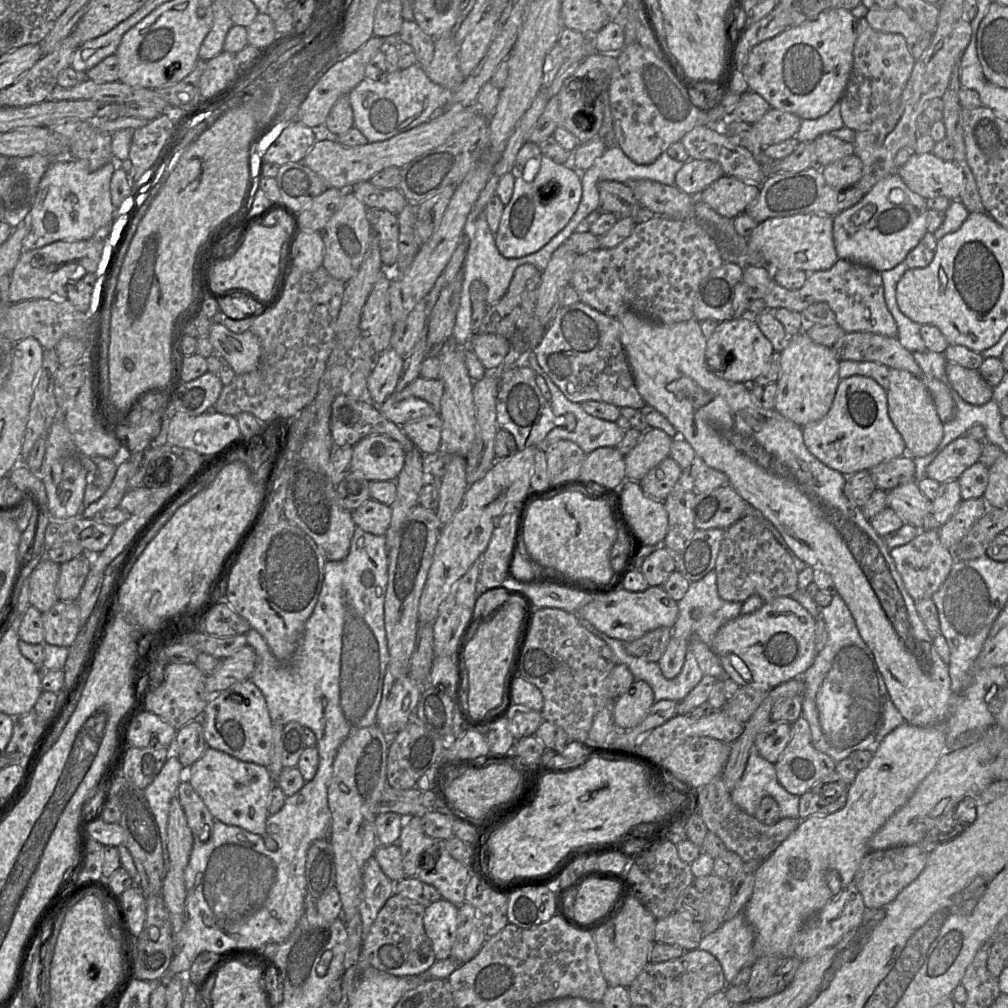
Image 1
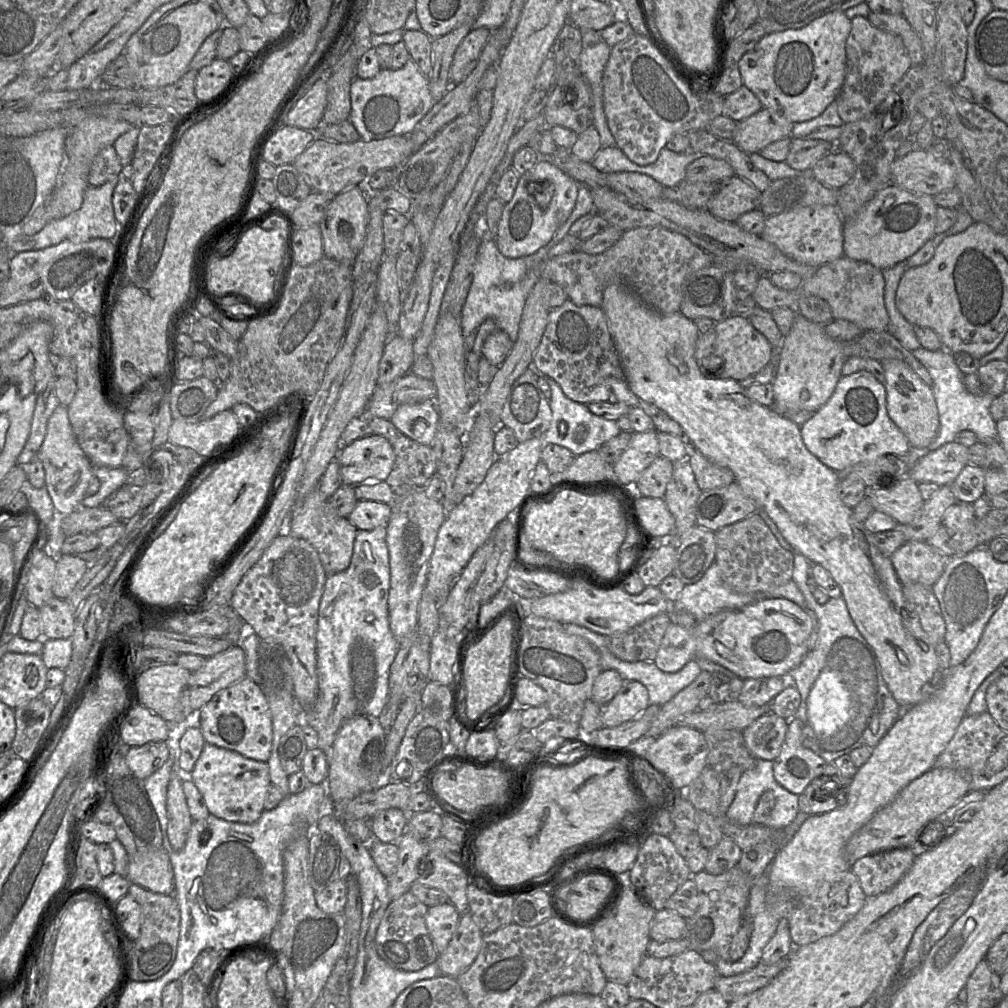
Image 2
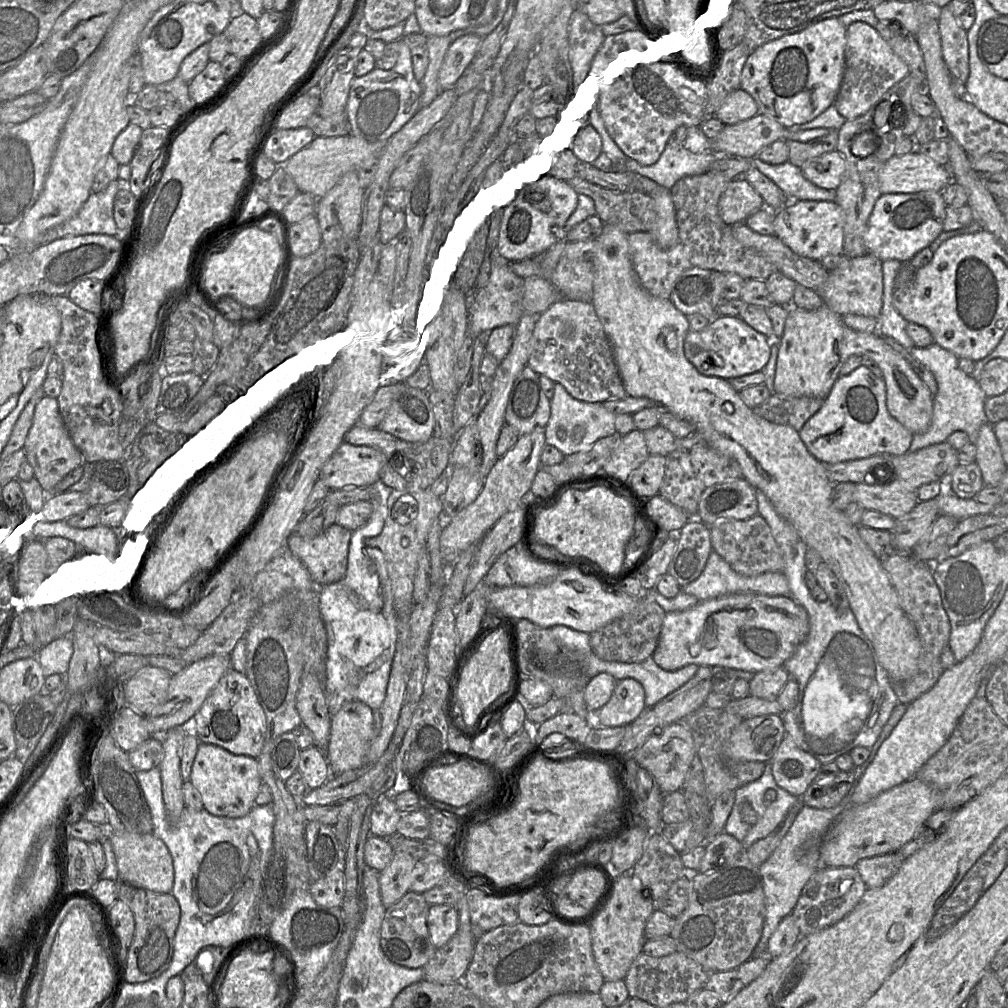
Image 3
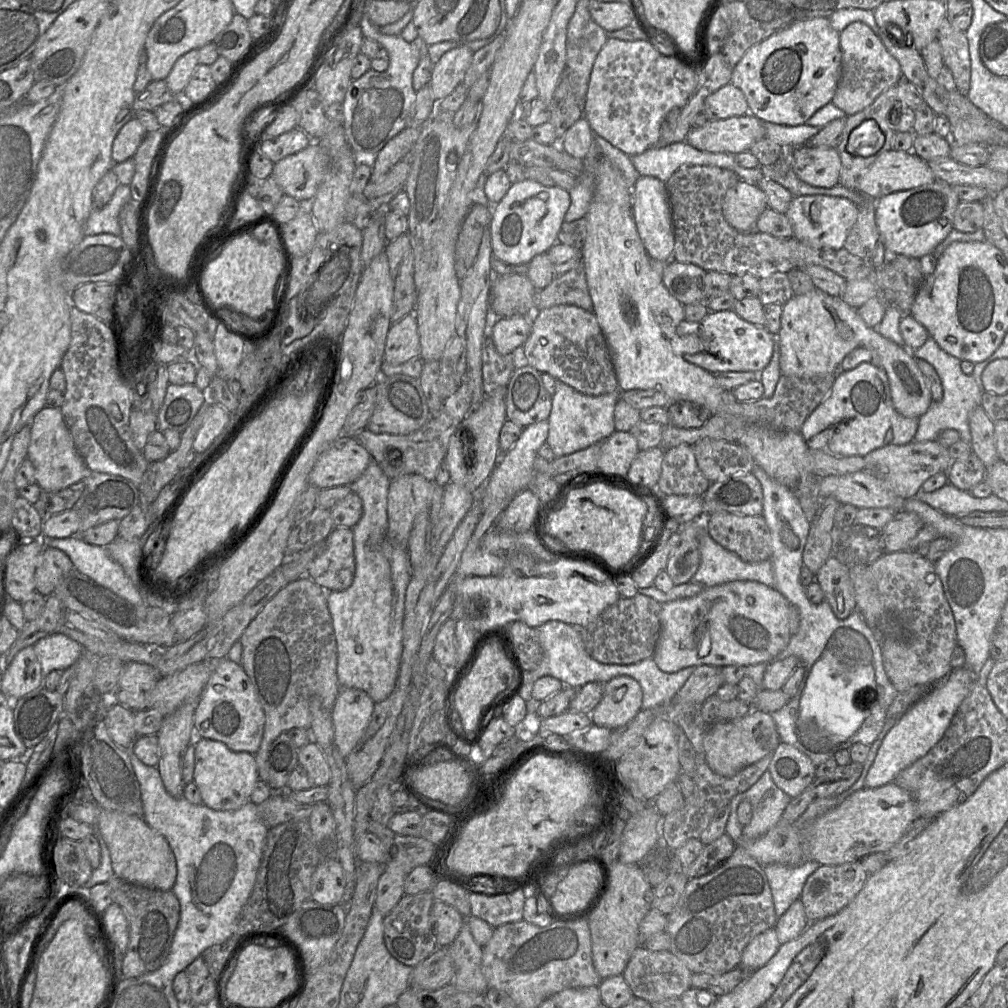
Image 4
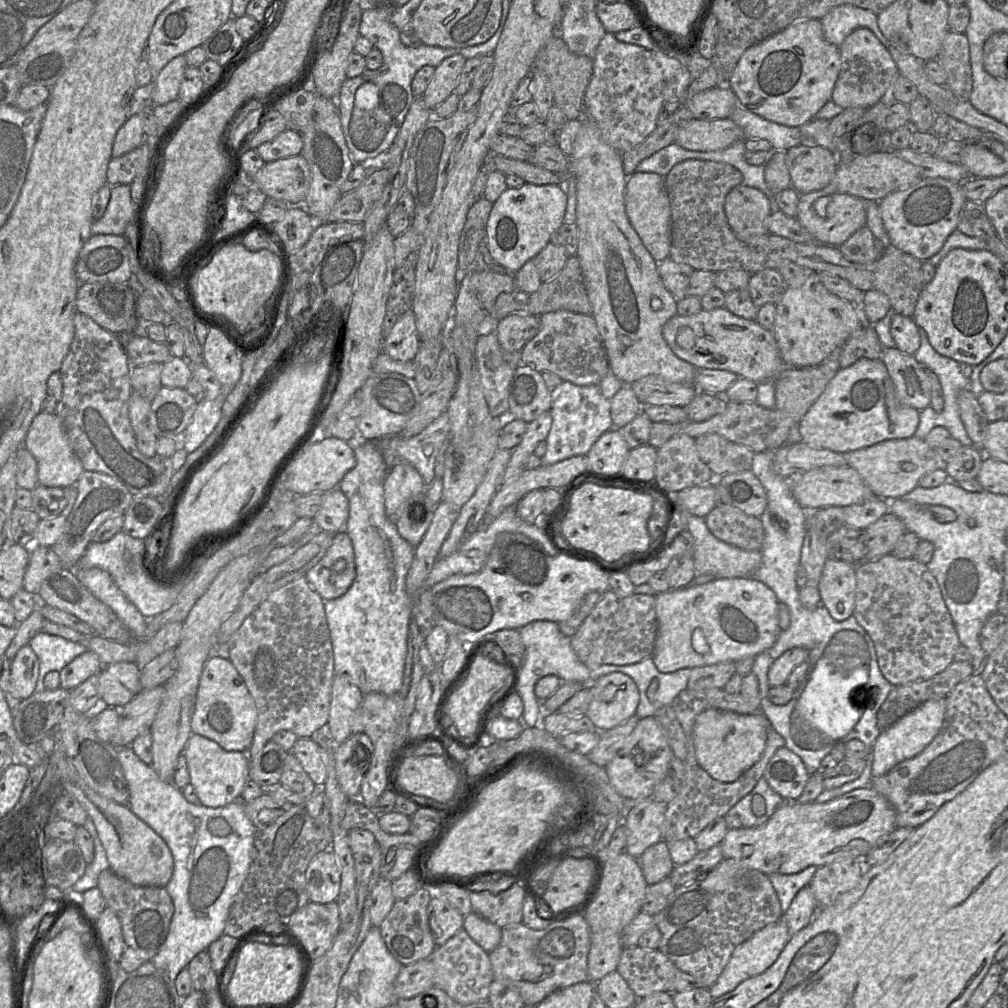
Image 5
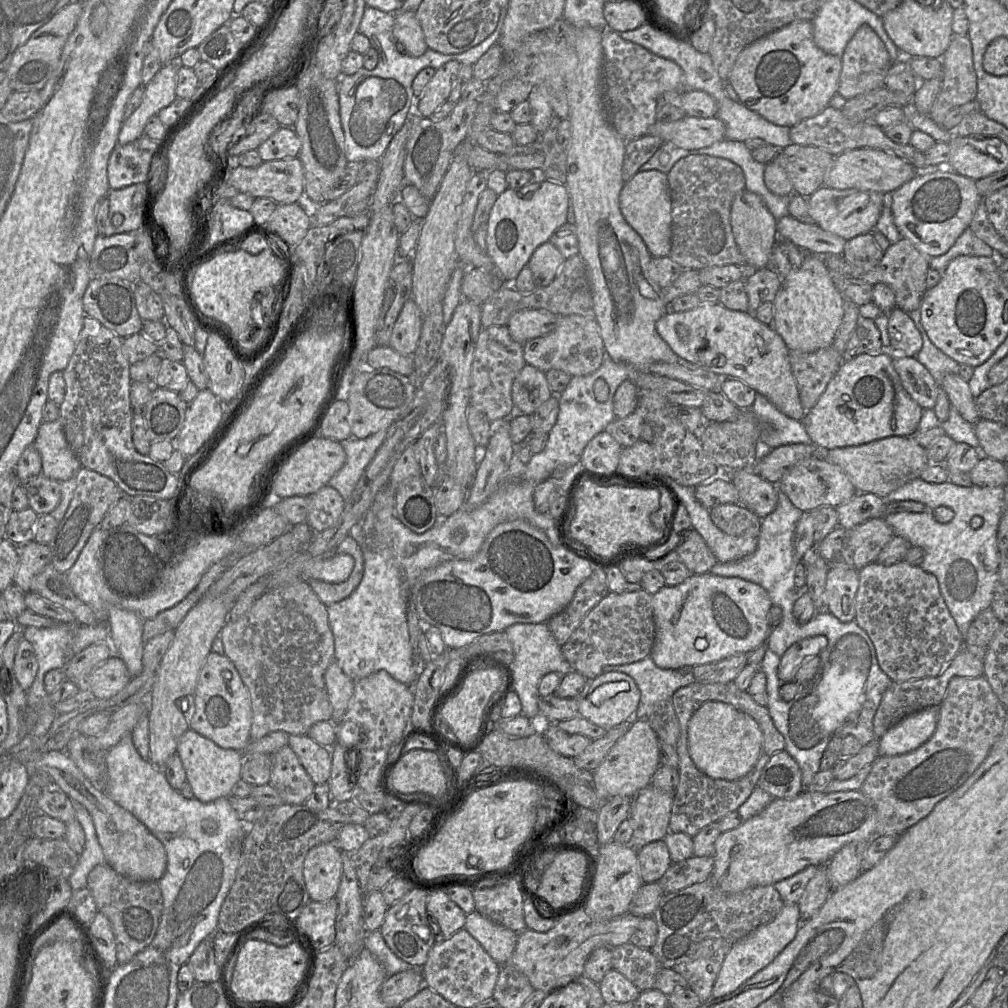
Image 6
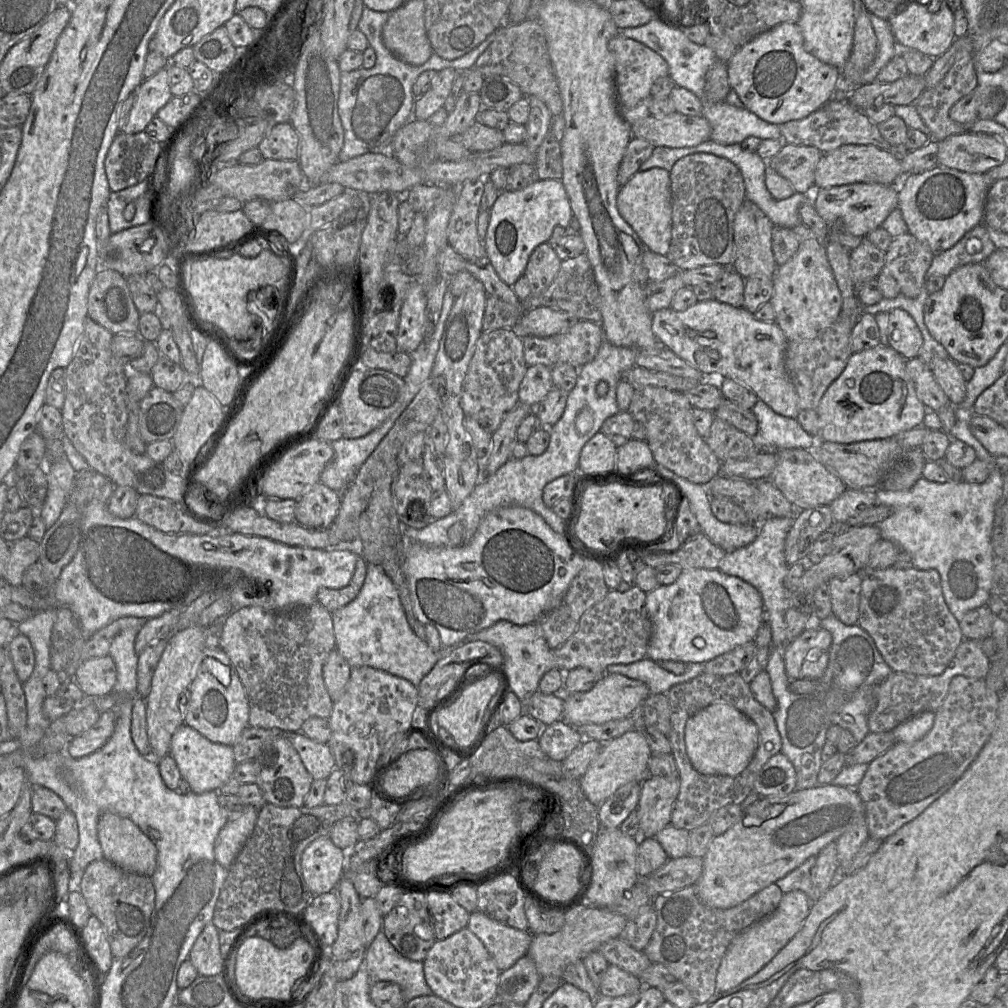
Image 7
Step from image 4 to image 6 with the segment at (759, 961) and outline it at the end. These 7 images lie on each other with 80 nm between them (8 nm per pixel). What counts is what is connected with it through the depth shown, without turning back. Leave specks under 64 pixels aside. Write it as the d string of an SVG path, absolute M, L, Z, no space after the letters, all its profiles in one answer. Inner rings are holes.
M797 903L783 905L778 915L770 922L759 926L737 941L727 953L715 983L711 999L719 998L737 990L746 980L769 965L775 957L795 938L801 924Z

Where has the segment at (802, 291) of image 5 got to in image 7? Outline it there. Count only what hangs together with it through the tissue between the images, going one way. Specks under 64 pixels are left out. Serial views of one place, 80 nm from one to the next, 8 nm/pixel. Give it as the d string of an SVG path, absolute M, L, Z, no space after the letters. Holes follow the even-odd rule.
M817 239L800 242L796 254L785 264L778 266L773 277L774 291L771 300L776 323L788 341L804 341L816 338L830 327L842 310L842 296L827 257L826 245Z

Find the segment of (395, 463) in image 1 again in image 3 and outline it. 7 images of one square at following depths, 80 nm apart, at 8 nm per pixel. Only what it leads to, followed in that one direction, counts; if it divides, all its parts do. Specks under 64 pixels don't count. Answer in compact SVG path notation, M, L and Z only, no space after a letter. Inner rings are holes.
M344 440L324 464L320 478L330 490L371 486L379 481L384 456L376 448Z

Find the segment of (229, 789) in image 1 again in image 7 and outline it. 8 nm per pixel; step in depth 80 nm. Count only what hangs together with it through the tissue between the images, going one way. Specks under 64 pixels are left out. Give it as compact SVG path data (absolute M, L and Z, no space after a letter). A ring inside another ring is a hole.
M185 723L172 735L170 755L174 758L181 777L189 783L192 792L196 794L218 791L233 776L236 767L232 746L211 742Z

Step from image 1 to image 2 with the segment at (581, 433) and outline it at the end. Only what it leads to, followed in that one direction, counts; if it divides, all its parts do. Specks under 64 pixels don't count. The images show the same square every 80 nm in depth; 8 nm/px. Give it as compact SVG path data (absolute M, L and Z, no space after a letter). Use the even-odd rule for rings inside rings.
M534 368L534 372L538 377L543 376L551 388L549 405L552 410L552 421L549 429L542 436L544 443L563 446L575 456L579 456L586 452L597 450L603 443L621 433L616 421L607 420L593 414L586 404L581 404L568 398L559 384L550 376L545 375L536 368ZM560 422L564 422L567 425L565 435L561 435L559 432Z

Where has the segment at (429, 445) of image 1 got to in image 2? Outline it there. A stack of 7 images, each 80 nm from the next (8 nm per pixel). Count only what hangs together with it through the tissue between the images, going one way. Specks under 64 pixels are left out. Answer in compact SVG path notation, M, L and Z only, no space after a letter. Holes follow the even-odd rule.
M435 401L401 404L389 420L406 437L423 445L432 445L439 426Z

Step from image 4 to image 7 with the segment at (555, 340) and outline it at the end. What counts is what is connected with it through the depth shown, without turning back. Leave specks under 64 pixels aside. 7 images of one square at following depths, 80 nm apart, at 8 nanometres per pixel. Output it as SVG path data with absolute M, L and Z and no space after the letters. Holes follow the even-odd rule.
M575 320L564 332L549 337L526 336L522 338L523 354L527 366L544 365L551 368L558 364L569 364L580 369L594 360L604 342L603 329L599 323Z

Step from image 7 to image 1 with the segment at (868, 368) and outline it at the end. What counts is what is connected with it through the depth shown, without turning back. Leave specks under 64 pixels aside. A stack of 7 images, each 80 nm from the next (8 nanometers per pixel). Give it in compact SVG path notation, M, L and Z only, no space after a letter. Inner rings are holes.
M855 375L841 379L829 412L822 419L804 426L802 433L804 444L814 457L847 477L907 453L903 437L888 415L887 391L873 378L865 376Z

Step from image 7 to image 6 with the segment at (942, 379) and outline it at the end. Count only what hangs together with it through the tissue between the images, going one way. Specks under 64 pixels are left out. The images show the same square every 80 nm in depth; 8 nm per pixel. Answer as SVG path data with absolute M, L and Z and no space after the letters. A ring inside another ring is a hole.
M946 374L941 383L942 389L952 406L969 423L975 425L980 419L976 408L976 399L973 397L968 382L960 374Z

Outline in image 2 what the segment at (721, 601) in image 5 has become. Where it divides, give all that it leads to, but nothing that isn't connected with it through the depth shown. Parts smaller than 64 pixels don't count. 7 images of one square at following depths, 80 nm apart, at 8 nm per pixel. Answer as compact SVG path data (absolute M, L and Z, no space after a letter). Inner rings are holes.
M765 598L739 609L723 610L697 623L692 629L671 623L661 641L656 666L663 672L676 673L689 661L705 658L722 665L740 679L761 677L787 677L809 651L809 639L813 631L813 619L796 603L785 598Z

